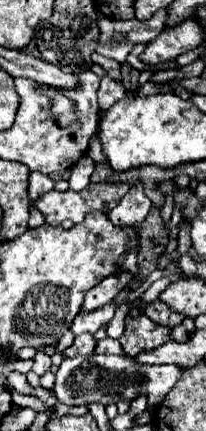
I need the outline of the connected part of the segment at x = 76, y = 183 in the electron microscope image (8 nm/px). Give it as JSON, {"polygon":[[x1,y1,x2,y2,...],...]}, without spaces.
{"polygon":[[83,156,73,168,71,168,71,178,69,178,69,188,71,190,83,190,89,184,89,178,93,174,95,162,89,156]]}

